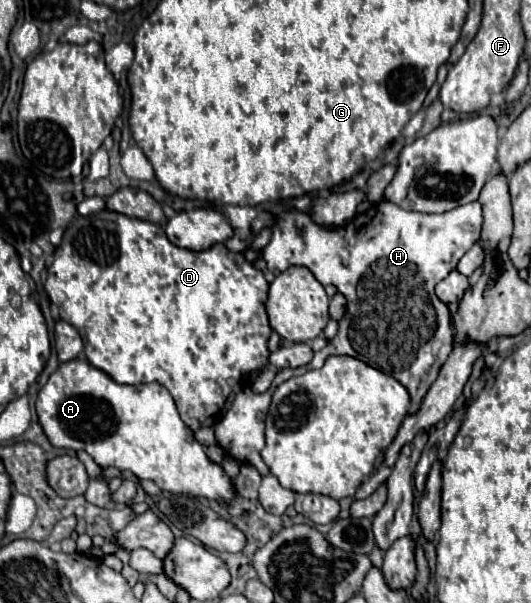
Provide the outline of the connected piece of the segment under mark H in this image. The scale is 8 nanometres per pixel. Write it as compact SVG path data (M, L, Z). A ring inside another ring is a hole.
M382 200L380 204L374 204L366 214L354 216L354 220L342 228L320 226L308 214L296 210L278 214L276 224L272 226L272 238L262 250L262 258L266 260L268 270L278 276L288 266L306 266L322 286L334 284L338 292L348 298L346 316L340 320L338 334L328 342L326 348L314 354L308 366L293 369L290 377L302 375L310 368L320 368L328 356L346 354L396 378L408 390L412 398L410 414L414 414L422 406L422 398L436 380L438 370L446 362L454 344L452 314L448 306L438 300L434 288L456 268L458 260L472 248L472 244L478 242L480 228L482 206L478 202L470 202L442 214L422 214L402 210L400 206Z

